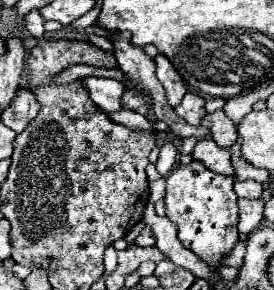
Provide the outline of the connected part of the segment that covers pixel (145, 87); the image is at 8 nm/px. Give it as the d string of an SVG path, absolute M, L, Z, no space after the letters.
M105 31L105 35L107 35L109 41L113 43L113 55L115 55L119 67L123 69L123 73L127 75L129 83L131 83L135 89L139 89L145 97L151 99L151 109L153 109L153 113L155 113L157 119L165 121L165 123L169 125L169 129L171 129L177 137L181 137L181 139L183 139L183 137L203 139L203 137L209 135L209 129L207 129L207 127L201 127L201 125L189 125L187 121L183 121L183 119L175 113L175 109L173 109L173 107L169 105L169 101L167 101L167 95L165 95L165 89L163 89L161 81L159 81L157 75L155 75L155 61L143 51L143 47L135 47L135 45L131 45L131 35L129 35L127 31L123 31L123 33Z

